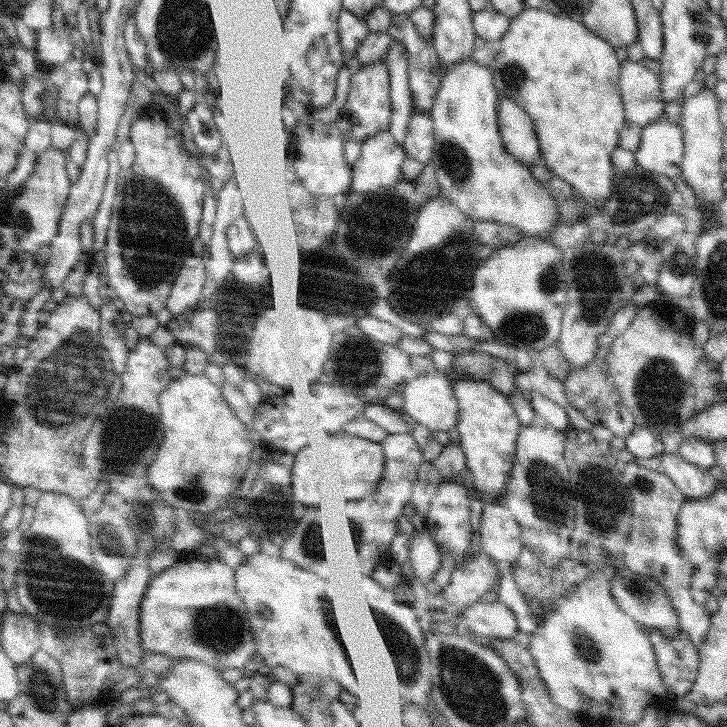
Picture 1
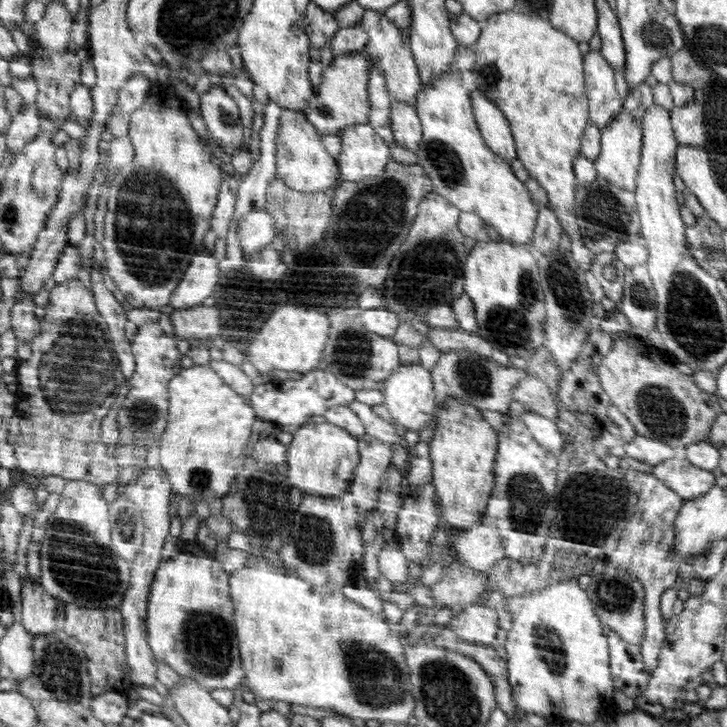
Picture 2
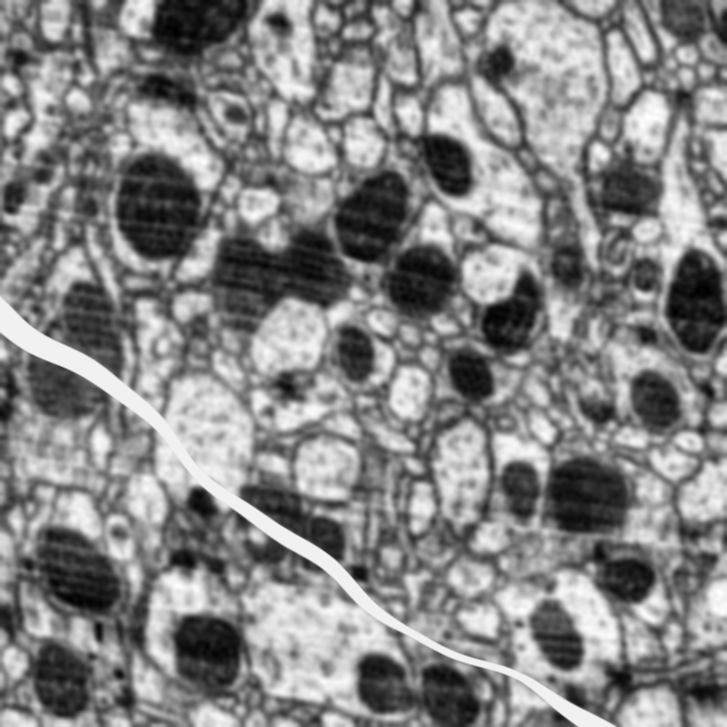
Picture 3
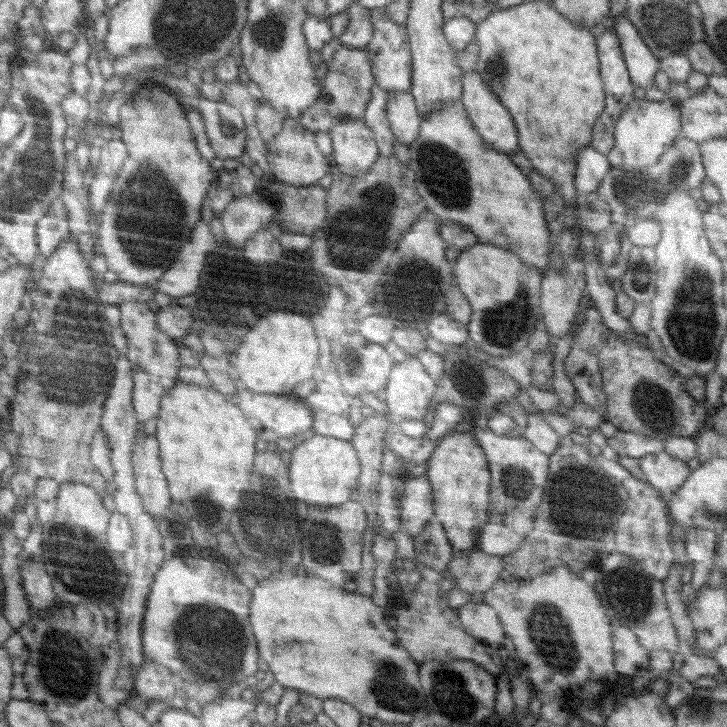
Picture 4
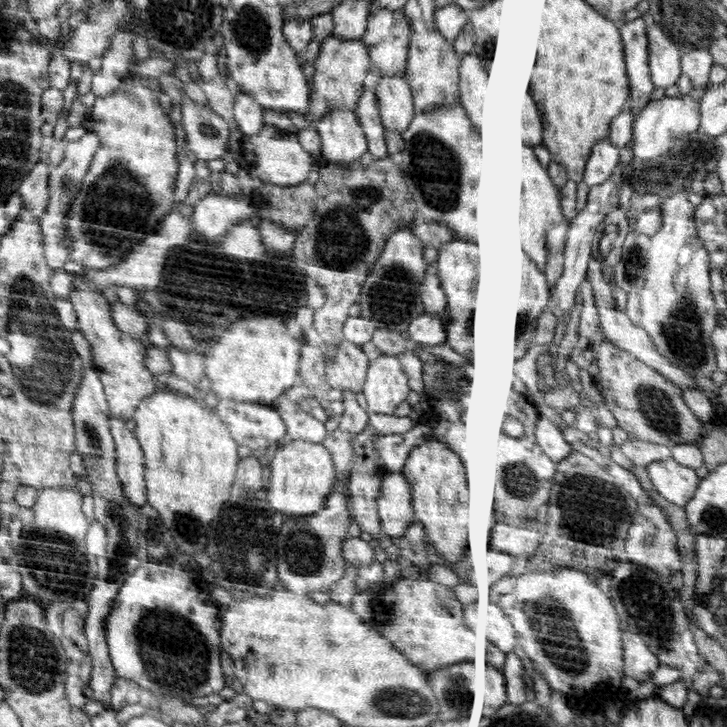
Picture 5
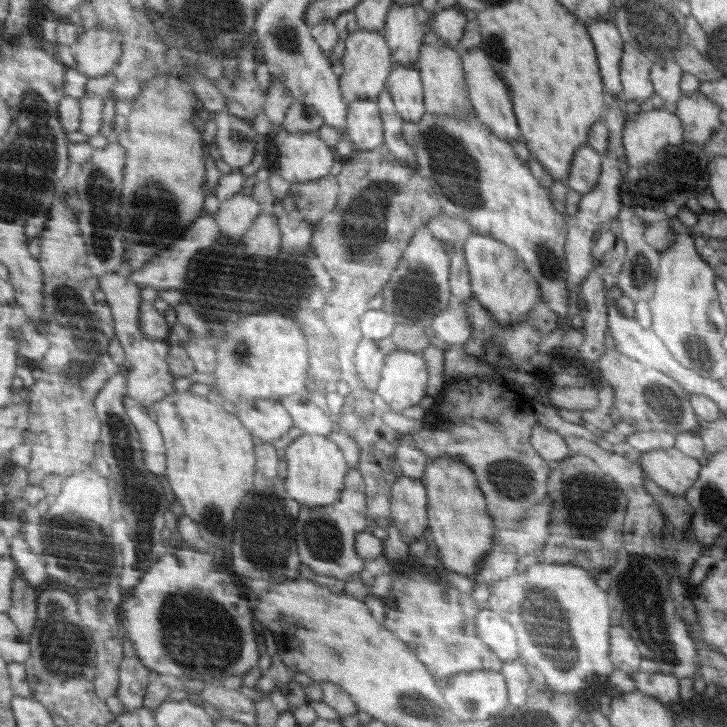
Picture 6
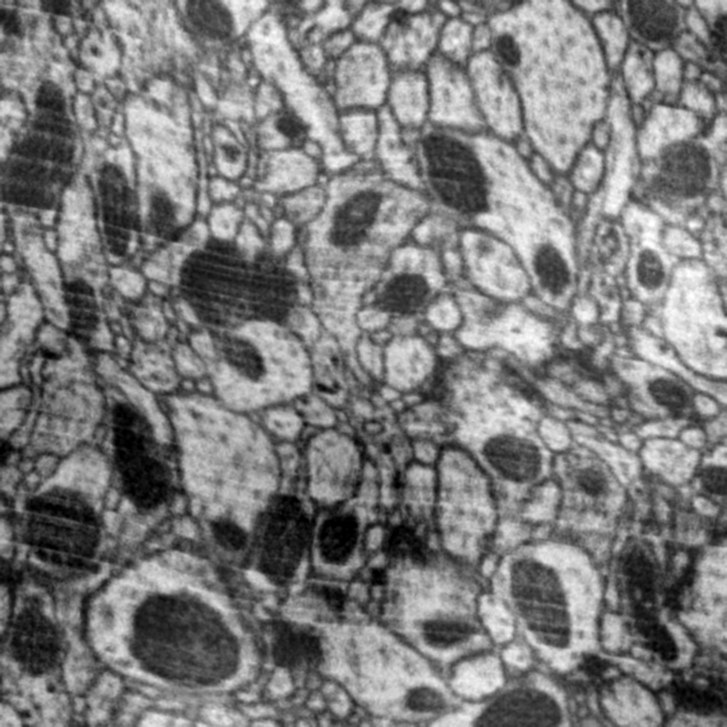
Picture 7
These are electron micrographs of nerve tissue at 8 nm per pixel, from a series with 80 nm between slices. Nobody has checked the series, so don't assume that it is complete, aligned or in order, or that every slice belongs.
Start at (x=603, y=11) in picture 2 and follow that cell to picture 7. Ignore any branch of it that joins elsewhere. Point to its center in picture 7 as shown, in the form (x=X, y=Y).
(x=637, y=71)

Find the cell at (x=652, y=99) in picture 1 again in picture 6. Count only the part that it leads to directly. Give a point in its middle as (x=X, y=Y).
(x=608, y=40)

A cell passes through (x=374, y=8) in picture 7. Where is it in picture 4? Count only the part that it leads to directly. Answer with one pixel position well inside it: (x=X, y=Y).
(x=359, y=34)

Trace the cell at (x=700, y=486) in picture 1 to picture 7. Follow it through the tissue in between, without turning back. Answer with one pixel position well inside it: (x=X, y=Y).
(x=675, y=463)

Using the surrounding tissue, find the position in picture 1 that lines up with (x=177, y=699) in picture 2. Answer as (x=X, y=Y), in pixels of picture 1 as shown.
(x=177, y=692)

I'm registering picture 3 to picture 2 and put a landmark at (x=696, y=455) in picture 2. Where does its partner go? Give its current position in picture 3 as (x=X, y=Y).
(x=684, y=442)

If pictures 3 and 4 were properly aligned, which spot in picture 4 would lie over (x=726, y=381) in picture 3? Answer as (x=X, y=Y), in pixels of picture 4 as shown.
(x=721, y=388)

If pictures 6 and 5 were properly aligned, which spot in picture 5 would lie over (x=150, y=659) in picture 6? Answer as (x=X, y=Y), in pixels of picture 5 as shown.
(x=119, y=670)

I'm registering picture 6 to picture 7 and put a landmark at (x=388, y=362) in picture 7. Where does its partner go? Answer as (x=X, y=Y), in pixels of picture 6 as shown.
(x=386, y=370)

